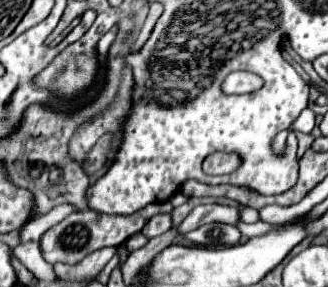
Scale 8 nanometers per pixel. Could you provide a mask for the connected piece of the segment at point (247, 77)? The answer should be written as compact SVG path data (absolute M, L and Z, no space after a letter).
M231 73L223 81L221 91L225 95L245 95L245 93L261 89L261 85L263 85L263 81L253 73Z

